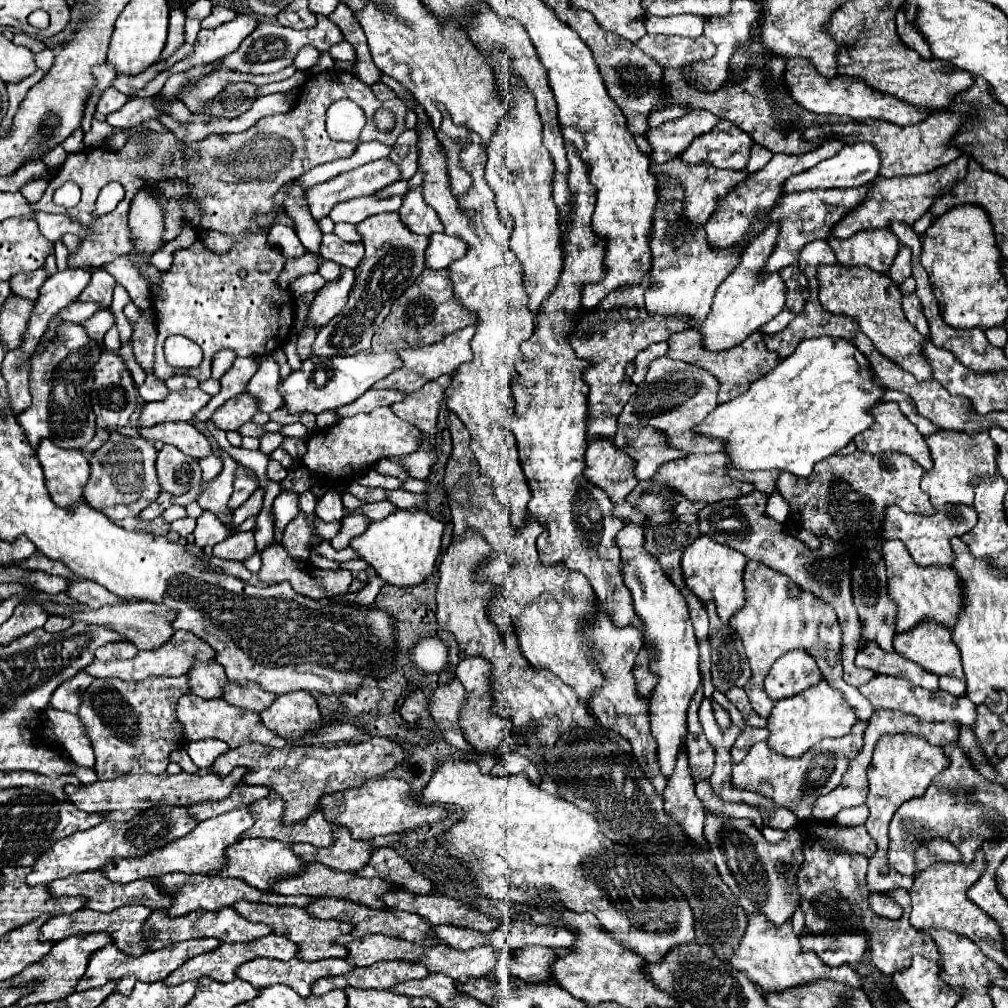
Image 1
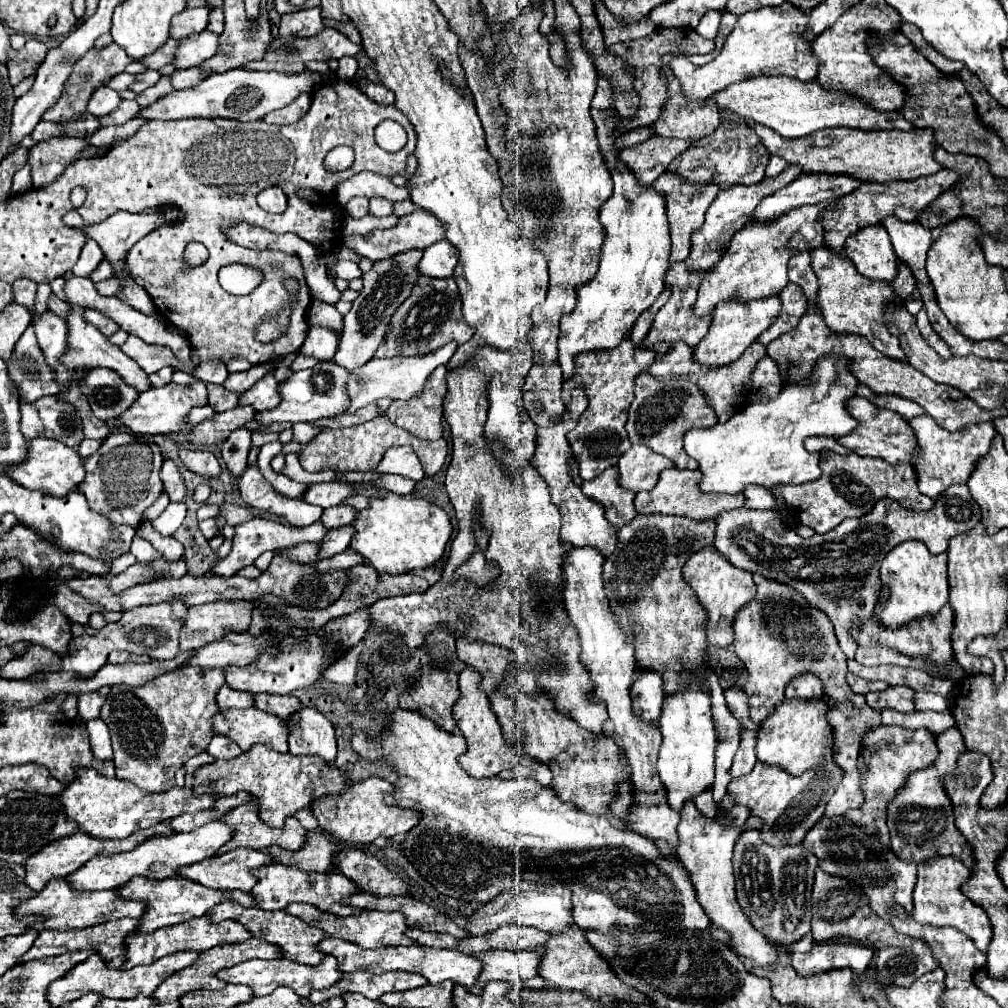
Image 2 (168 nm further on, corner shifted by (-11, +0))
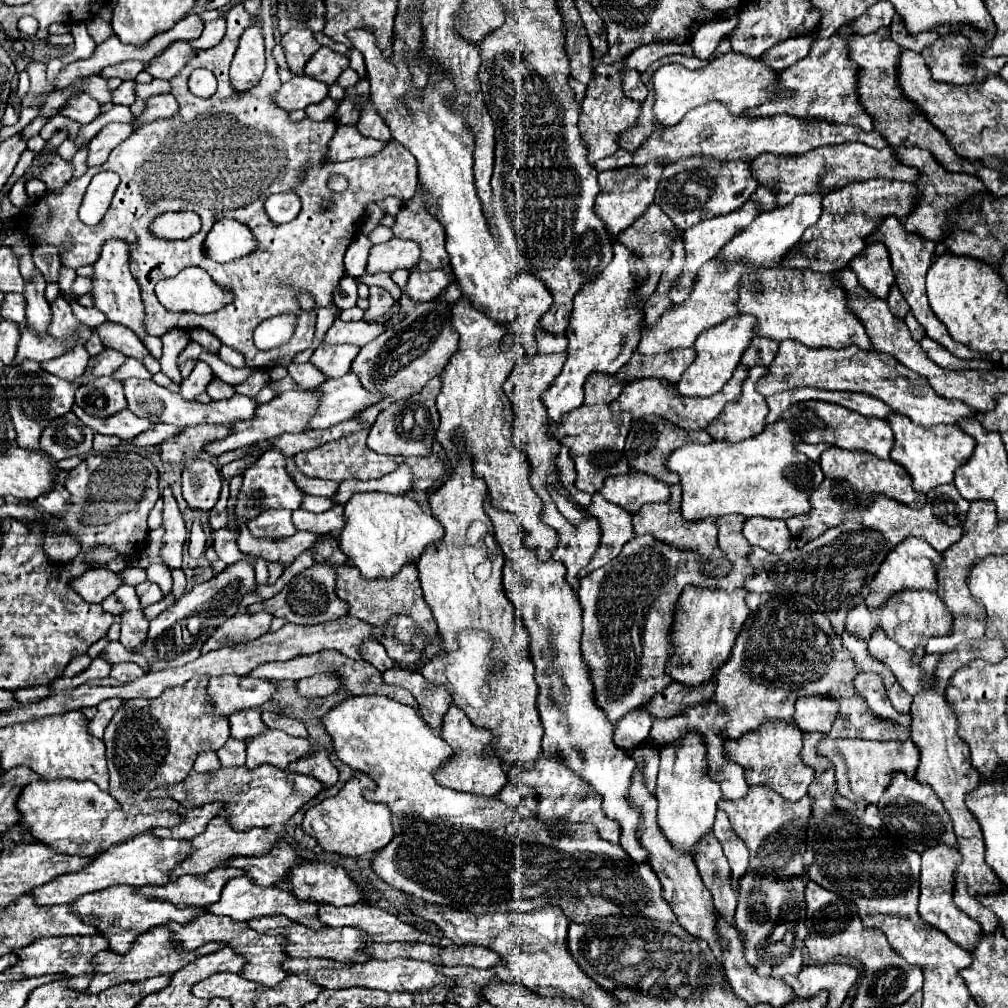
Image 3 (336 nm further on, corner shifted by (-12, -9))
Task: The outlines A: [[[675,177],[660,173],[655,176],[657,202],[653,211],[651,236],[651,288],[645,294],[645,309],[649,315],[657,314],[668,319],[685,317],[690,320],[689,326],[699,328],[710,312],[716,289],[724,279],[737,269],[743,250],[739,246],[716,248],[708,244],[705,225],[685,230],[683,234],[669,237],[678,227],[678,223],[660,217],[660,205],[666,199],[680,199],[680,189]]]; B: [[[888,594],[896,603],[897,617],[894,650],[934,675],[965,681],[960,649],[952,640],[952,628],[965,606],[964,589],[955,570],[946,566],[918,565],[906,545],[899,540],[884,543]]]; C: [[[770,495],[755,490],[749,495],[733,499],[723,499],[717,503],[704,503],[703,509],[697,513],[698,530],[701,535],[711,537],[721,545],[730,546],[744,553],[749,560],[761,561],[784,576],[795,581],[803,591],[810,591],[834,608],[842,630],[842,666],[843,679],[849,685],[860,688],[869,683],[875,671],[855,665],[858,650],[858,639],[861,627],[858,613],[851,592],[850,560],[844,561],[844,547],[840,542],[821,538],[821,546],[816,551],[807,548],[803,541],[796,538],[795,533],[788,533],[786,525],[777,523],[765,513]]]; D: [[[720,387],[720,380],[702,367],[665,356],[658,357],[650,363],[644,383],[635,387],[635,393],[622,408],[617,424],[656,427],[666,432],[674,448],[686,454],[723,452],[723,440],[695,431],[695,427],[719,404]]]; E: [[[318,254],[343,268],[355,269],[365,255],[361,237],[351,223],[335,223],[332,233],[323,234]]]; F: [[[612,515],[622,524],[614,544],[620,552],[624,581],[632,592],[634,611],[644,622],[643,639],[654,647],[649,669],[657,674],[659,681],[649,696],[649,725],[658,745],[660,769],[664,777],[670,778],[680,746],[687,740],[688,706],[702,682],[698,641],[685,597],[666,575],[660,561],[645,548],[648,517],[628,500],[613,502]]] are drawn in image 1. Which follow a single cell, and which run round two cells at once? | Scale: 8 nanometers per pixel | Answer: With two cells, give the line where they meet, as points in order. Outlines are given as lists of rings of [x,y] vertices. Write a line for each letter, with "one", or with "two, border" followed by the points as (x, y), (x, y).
A: one
B: two, border (950, 632), (936, 620), (927, 619), (920, 621), (906, 631), (897, 633)
C: one
D: one
E: two, border (333, 232), (345, 240), (360, 242)
F: one

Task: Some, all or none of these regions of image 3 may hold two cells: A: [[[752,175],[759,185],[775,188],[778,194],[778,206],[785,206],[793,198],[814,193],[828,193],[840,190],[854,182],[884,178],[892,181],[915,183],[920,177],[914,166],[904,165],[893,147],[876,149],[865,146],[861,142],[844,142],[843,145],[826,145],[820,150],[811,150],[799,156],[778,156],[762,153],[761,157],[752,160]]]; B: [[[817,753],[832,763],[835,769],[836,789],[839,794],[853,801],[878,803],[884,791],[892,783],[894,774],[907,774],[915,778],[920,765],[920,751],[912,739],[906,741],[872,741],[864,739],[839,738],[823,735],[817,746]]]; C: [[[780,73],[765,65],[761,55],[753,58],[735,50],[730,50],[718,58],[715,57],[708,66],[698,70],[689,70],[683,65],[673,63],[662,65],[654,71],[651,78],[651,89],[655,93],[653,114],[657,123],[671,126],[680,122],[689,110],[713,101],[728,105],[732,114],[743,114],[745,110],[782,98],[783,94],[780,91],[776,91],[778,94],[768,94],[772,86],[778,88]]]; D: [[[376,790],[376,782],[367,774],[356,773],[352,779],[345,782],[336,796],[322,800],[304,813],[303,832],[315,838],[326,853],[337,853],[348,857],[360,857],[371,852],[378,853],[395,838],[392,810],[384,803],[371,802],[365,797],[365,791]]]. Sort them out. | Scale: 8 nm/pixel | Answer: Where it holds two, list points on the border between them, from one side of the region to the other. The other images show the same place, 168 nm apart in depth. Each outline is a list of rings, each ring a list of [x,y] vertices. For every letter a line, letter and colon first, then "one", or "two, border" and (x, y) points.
A: one
B: one
C: one
D: one

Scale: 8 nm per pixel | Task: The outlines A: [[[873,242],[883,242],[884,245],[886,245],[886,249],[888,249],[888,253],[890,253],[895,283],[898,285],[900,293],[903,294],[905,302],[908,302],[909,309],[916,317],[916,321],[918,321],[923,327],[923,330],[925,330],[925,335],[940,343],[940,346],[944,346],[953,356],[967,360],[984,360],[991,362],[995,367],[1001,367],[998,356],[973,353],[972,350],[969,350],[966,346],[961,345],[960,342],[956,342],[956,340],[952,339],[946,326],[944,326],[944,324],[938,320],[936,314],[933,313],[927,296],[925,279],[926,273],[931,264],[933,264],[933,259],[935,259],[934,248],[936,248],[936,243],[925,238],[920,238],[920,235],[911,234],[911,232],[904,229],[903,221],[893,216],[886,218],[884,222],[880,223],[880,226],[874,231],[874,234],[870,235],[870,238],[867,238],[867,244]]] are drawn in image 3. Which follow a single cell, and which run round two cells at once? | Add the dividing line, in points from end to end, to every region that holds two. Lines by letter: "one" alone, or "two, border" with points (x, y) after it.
A: one

